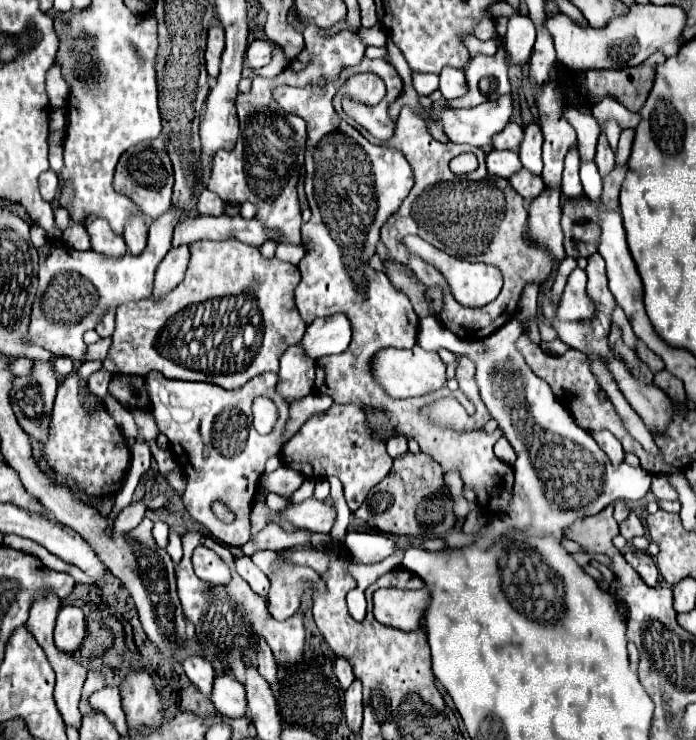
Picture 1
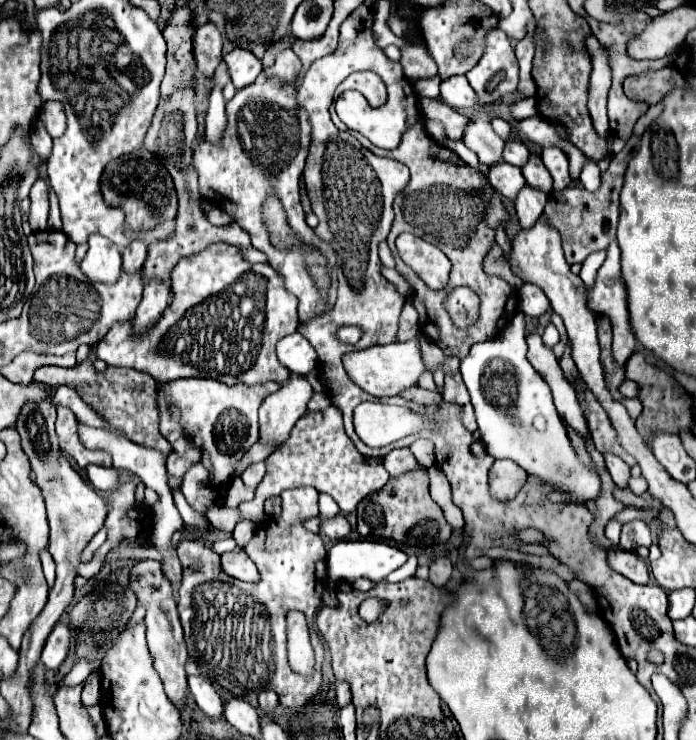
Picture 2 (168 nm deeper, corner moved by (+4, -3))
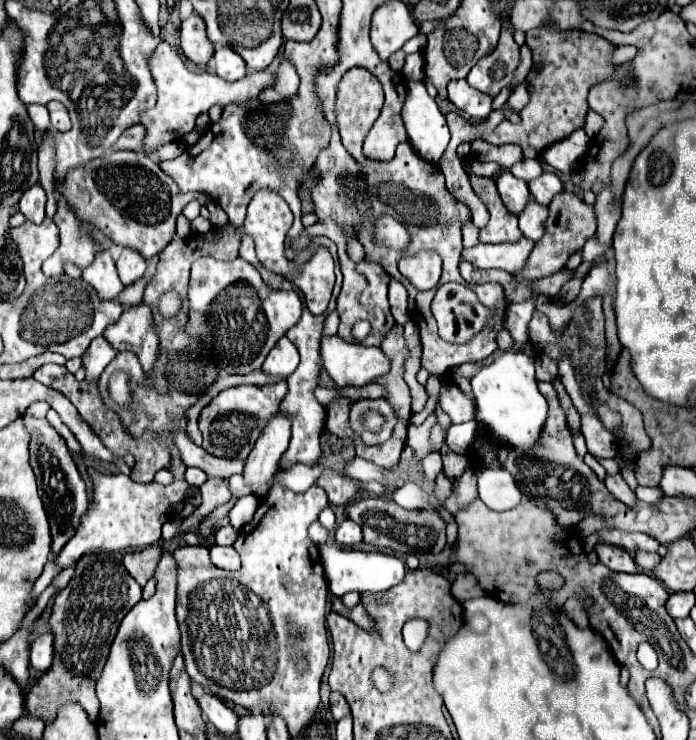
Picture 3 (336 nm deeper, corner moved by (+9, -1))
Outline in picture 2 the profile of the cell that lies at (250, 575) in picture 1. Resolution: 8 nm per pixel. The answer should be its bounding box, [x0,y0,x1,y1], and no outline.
[222,547,258,581]

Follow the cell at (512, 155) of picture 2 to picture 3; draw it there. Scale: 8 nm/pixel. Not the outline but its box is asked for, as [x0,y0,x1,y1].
[509,159,543,181]

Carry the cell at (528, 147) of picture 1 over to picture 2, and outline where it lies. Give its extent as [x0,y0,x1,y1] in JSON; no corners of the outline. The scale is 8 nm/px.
[522,155,552,193]

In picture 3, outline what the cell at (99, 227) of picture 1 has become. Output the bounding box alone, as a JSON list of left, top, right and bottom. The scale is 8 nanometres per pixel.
[83,251,123,299]

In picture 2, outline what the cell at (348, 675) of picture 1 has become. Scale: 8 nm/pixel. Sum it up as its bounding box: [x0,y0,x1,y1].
[336,681,350,707]

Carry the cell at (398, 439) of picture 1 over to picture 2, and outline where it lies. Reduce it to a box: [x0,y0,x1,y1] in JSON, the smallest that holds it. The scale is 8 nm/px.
[384,447,422,477]

